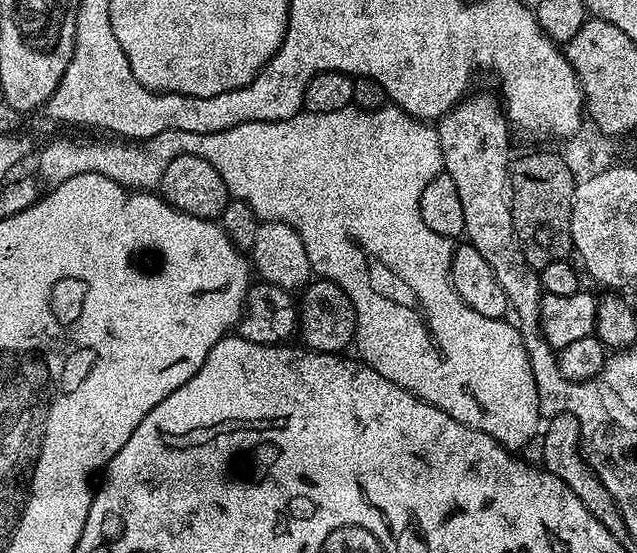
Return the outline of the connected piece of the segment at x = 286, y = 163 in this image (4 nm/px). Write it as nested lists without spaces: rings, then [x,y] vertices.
[[[387,104],[382,107],[381,110],[373,112],[367,112],[365,110],[359,110],[353,105],[348,105],[342,110],[336,112],[320,112],[319,114],[308,114],[300,112],[296,116],[292,116],[288,120],[283,122],[245,122],[244,124],[236,124],[236,128],[224,128],[224,132],[208,132],[207,134],[193,134],[192,132],[180,132],[179,130],[169,130],[168,132],[160,132],[155,138],[147,138],[145,140],[110,140],[114,142],[81,142],[78,138],[54,138],[42,151],[38,154],[38,174],[37,177],[41,179],[47,187],[53,188],[64,184],[64,180],[68,180],[72,176],[80,176],[81,174],[87,174],[88,172],[96,172],[96,176],[108,176],[108,180],[116,180],[116,184],[120,184],[125,187],[126,190],[144,190],[147,192],[153,191],[160,184],[160,180],[164,176],[164,168],[168,168],[168,164],[176,157],[181,154],[195,154],[200,156],[204,160],[208,160],[208,164],[212,164],[212,168],[216,168],[216,172],[220,172],[220,176],[224,176],[224,184],[228,188],[231,199],[238,199],[248,204],[249,208],[252,208],[252,212],[262,222],[283,222],[288,224],[296,232],[296,236],[300,236],[300,240],[304,240],[304,252],[308,252],[308,264],[310,265],[311,271],[319,279],[327,282],[335,282],[340,288],[344,288],[344,292],[348,296],[348,300],[352,300],[354,305],[354,311],[356,312],[356,332],[354,337],[356,339],[356,347],[358,346],[357,353],[360,355],[361,361],[365,362],[366,365],[371,366],[376,372],[380,372],[380,376],[384,376],[384,380],[388,380],[392,384],[396,384],[400,388],[404,388],[408,392],[412,392],[420,400],[424,400],[428,404],[432,404],[436,408],[440,408],[444,412],[448,412],[448,416],[452,416],[452,420],[460,420],[460,424],[468,424],[468,428],[476,428],[480,432],[484,432],[488,436],[492,436],[494,439],[507,448],[518,448],[514,446],[526,446],[530,441],[535,441],[536,435],[540,430],[540,415],[538,413],[538,397],[536,396],[536,380],[532,380],[532,368],[528,364],[528,352],[524,348],[524,340],[522,339],[522,331],[518,329],[517,325],[513,321],[506,322],[505,317],[501,318],[489,318],[488,316],[480,316],[480,312],[476,312],[472,308],[468,308],[458,300],[458,293],[455,292],[453,286],[450,284],[450,256],[452,253],[452,242],[449,238],[442,238],[440,232],[432,232],[426,228],[424,220],[418,214],[418,198],[424,193],[426,182],[432,180],[435,174],[443,173],[442,168],[442,149],[440,148],[440,140],[436,133],[435,127],[430,124],[420,124],[419,119],[411,118],[408,112],[395,108],[393,105]]]

